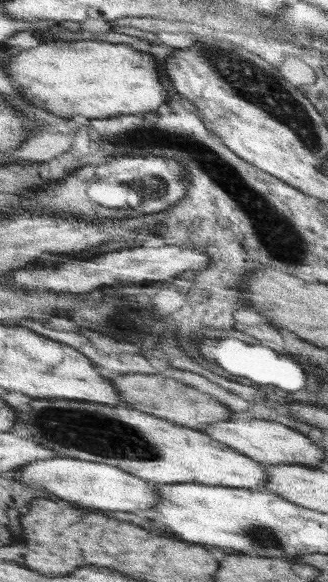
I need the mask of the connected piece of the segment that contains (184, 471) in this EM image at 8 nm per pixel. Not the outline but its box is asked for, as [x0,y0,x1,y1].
[17,398,268,489]

